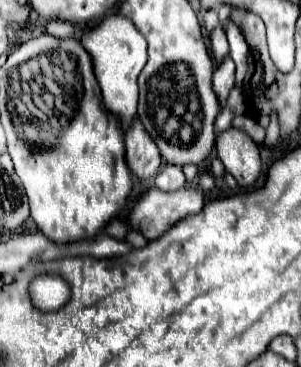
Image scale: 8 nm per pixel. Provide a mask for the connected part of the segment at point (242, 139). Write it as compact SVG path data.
M229 127L217 135L217 155L227 173L231 173L241 187L255 189L263 175L263 165L259 157L259 145L255 145L247 133Z

